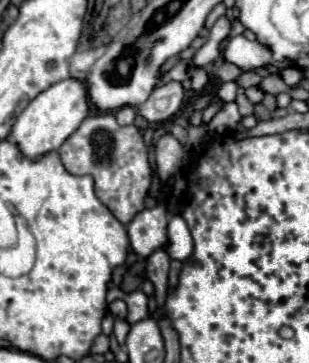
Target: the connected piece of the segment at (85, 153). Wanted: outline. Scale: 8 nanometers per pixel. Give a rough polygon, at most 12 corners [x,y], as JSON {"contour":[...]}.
{"contour":[[90,115],[58,149],[128,225],[152,183],[134,125]]}

